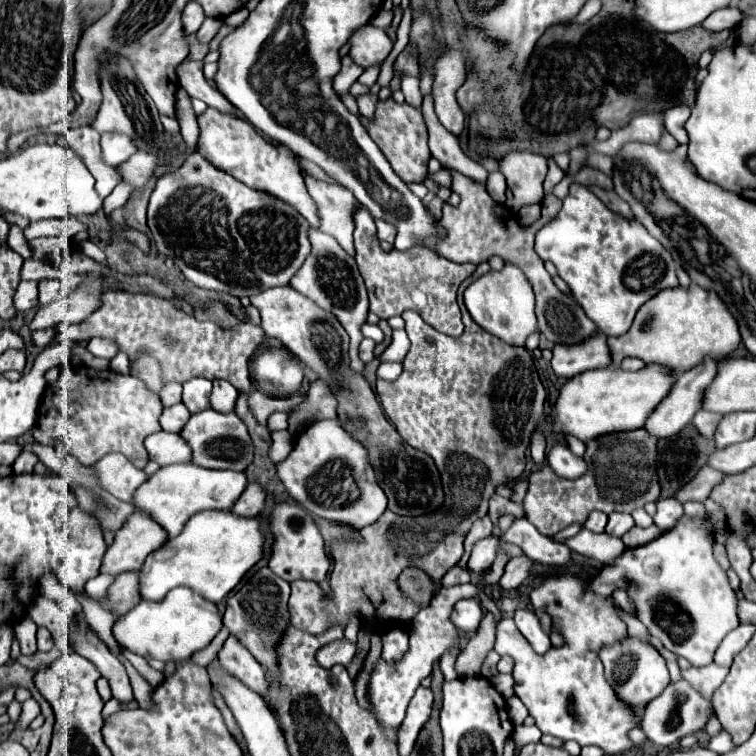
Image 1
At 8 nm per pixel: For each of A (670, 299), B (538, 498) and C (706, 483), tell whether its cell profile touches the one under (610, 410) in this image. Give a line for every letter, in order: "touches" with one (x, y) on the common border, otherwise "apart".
A: touches (664, 365)
B: touches (614, 431)
C: apart

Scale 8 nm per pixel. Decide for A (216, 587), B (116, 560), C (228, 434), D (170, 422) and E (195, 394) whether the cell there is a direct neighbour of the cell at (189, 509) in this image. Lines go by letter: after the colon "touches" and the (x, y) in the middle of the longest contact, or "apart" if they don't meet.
A: touches (197, 513)
B: touches (154, 520)
C: touches (217, 469)
D: apart
E: apart

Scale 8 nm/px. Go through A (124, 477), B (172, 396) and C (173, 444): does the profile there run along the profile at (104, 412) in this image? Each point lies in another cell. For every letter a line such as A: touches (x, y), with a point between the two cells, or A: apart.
A: touches (124, 455)
B: touches (160, 400)
C: touches (144, 444)

